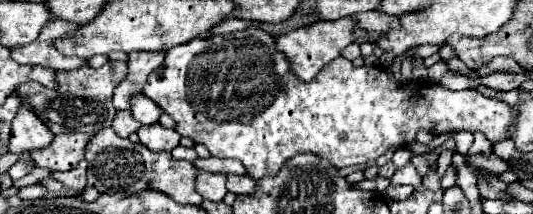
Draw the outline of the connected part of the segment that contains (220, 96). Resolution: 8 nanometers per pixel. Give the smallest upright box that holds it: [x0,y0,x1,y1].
[143,27,517,181]

